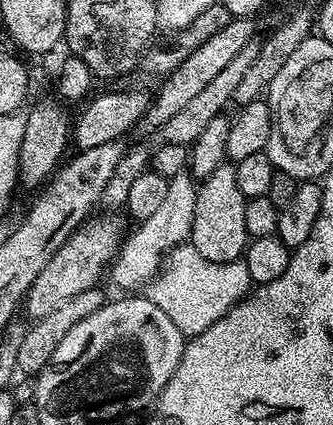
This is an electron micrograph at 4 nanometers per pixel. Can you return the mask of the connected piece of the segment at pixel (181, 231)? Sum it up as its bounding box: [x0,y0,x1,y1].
[110,170,198,293]

